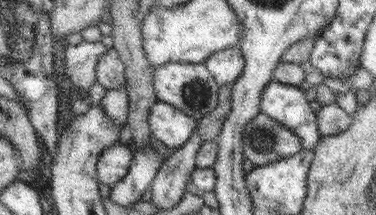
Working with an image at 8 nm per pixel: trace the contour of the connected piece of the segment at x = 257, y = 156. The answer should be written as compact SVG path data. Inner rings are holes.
M259 113L245 125L245 156L256 166L275 163L303 150L301 137L267 113Z

